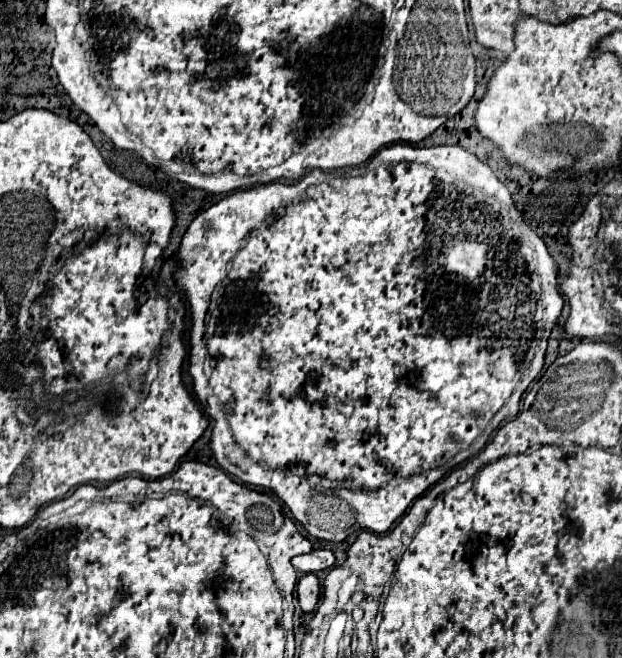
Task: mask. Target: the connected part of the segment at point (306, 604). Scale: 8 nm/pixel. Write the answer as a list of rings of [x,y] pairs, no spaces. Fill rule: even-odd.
[[[314,573],[304,575],[298,581],[296,593],[298,593],[298,601],[300,601],[302,611],[304,613],[312,613],[316,609],[316,605],[318,605],[318,599],[320,599],[320,583],[318,583],[318,577]]]

